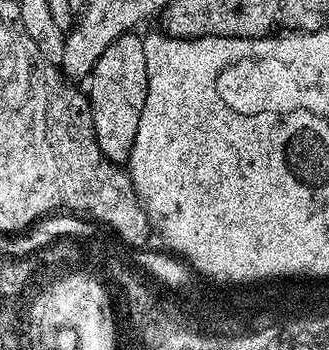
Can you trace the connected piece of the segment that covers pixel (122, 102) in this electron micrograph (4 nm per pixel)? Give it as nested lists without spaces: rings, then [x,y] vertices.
[[[135,31],[127,32],[110,42],[110,46],[106,46],[106,50],[92,67],[90,83],[87,85],[89,88],[86,88],[98,146],[104,157],[121,166],[127,165],[134,150],[134,138],[138,135],[138,118],[142,106],[146,106],[148,93],[146,50],[143,39],[136,35]]]

